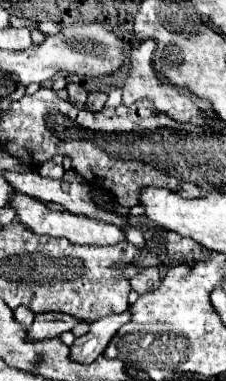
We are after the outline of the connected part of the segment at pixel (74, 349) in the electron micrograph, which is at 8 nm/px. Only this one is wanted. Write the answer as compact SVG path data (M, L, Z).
M125 311L121 315L109 315L109 317L95 321L91 325L89 333L77 337L75 343L69 347L71 361L89 363L89 361L97 359L103 353L103 349L107 347L107 343L111 341L111 337L117 333L117 329L121 325L125 325L127 321L129 321L129 311Z

